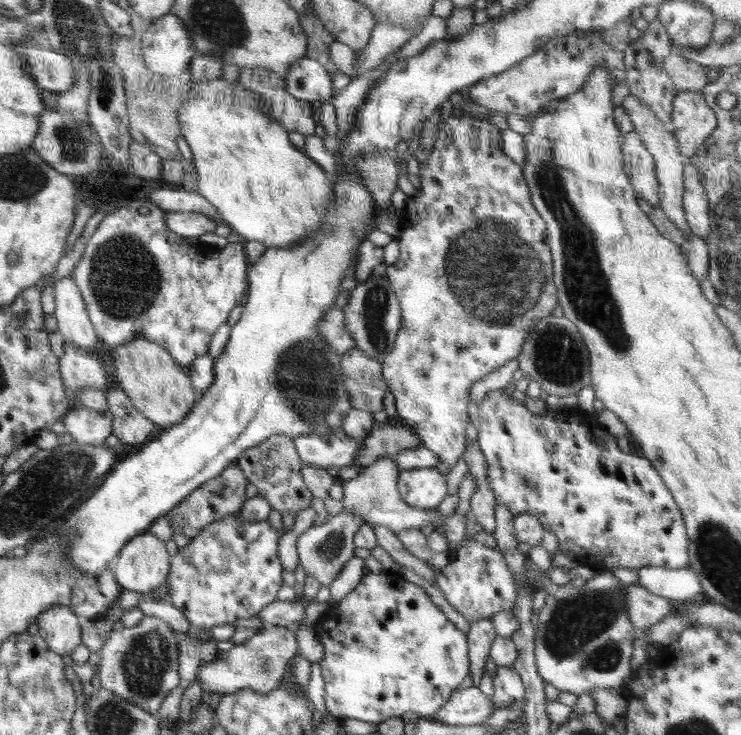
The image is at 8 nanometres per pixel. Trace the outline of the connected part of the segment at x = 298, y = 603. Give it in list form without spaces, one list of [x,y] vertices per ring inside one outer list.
[[[301,600],[274,602],[265,606],[256,616],[267,626],[291,627],[305,618],[305,604]]]

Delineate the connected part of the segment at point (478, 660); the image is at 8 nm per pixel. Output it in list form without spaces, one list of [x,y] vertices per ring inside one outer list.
[[[489,618],[470,622],[470,631],[465,636],[468,645],[469,674],[472,676],[472,686],[478,686],[485,662],[489,656],[490,647],[495,639],[496,631]]]

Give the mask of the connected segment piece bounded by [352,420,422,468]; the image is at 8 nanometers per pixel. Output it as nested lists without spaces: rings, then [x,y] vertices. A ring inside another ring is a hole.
[[[402,420],[388,421],[380,426],[376,424],[358,449],[352,465],[365,468],[385,454],[394,458],[399,452],[420,445],[422,445],[421,440],[417,434],[414,434]]]

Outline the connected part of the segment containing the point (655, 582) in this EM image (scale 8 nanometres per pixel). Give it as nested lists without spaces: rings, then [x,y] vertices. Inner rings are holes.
[[[644,566],[637,568],[638,582],[653,595],[666,597],[673,602],[684,602],[703,597],[698,575],[690,566],[666,568]]]

